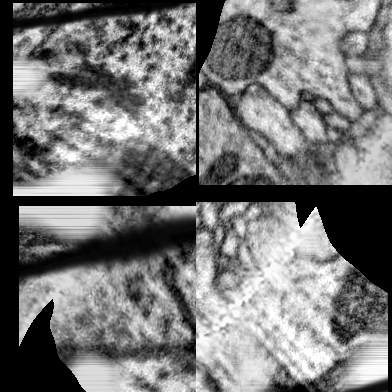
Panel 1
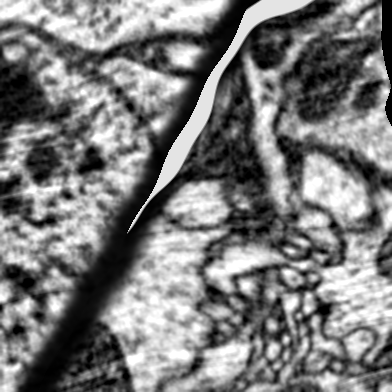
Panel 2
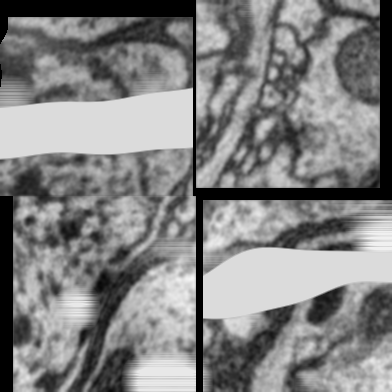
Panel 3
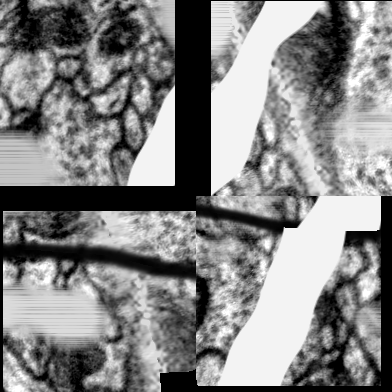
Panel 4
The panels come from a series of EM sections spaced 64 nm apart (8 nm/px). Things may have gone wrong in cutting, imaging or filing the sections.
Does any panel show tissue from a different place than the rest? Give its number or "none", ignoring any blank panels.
4

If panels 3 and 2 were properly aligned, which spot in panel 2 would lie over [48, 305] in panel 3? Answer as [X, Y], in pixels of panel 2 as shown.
[48, 267]

